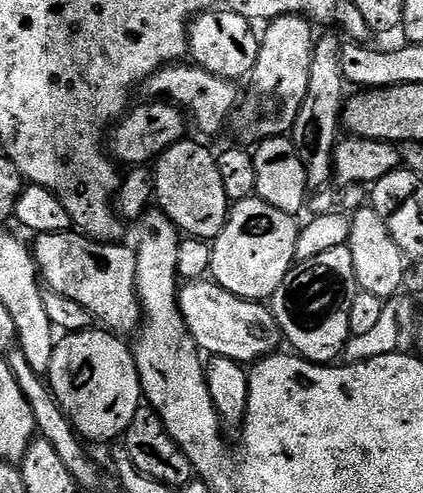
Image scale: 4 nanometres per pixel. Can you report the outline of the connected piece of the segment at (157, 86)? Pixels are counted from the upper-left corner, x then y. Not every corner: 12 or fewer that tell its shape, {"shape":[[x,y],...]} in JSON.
{"shape":[[171,64],[144,90],[206,134],[226,126],[240,90],[193,64]]}

